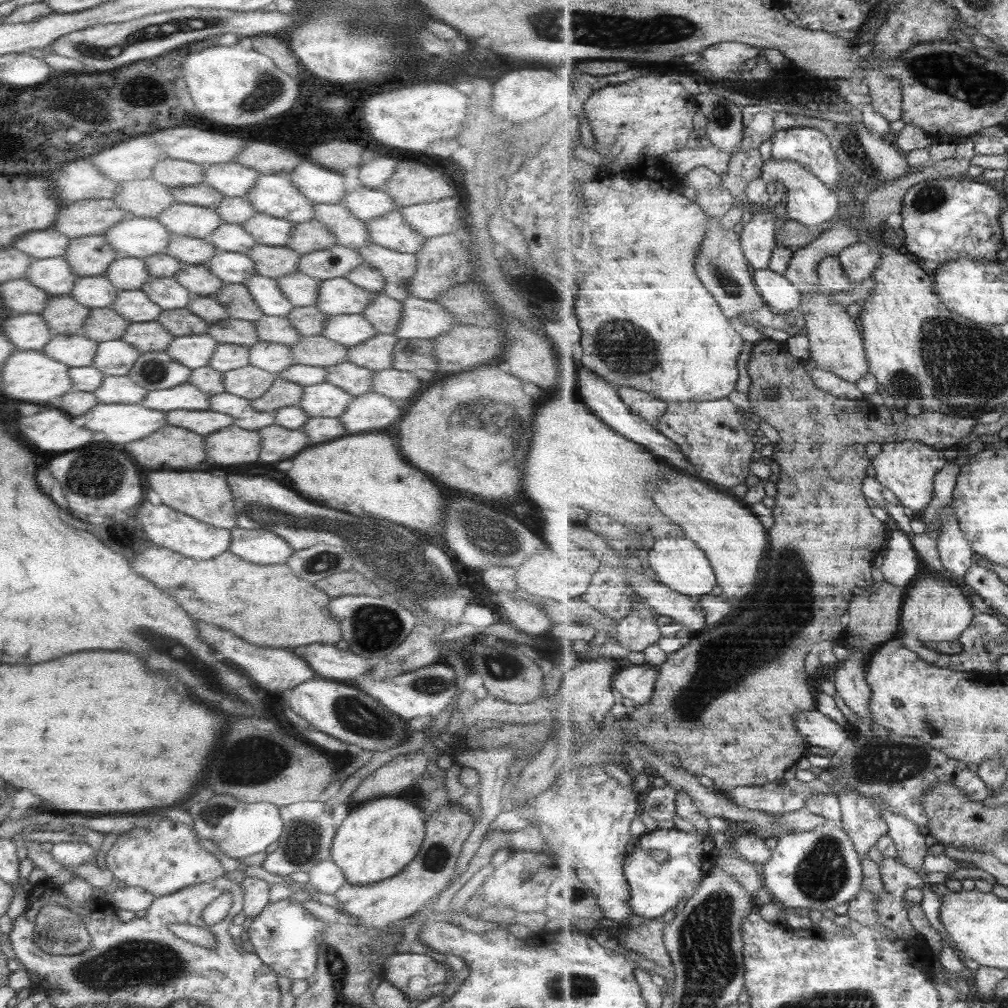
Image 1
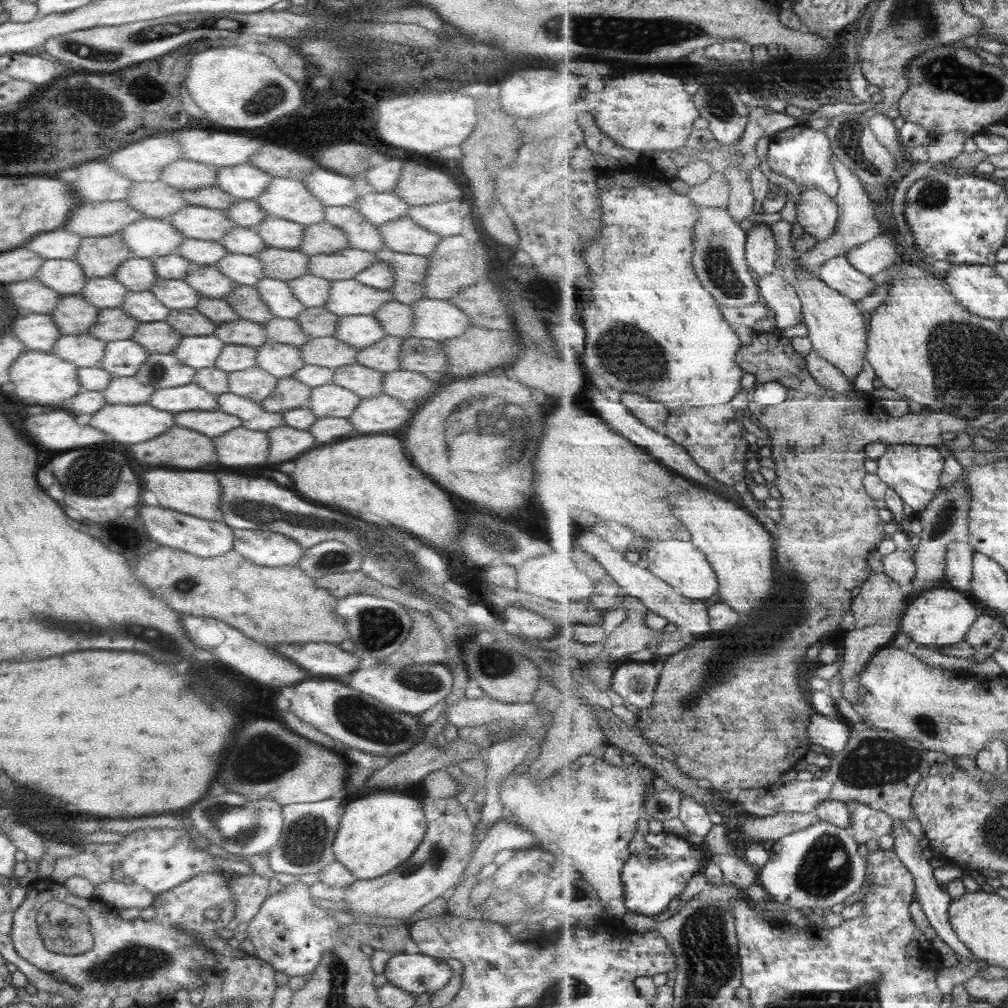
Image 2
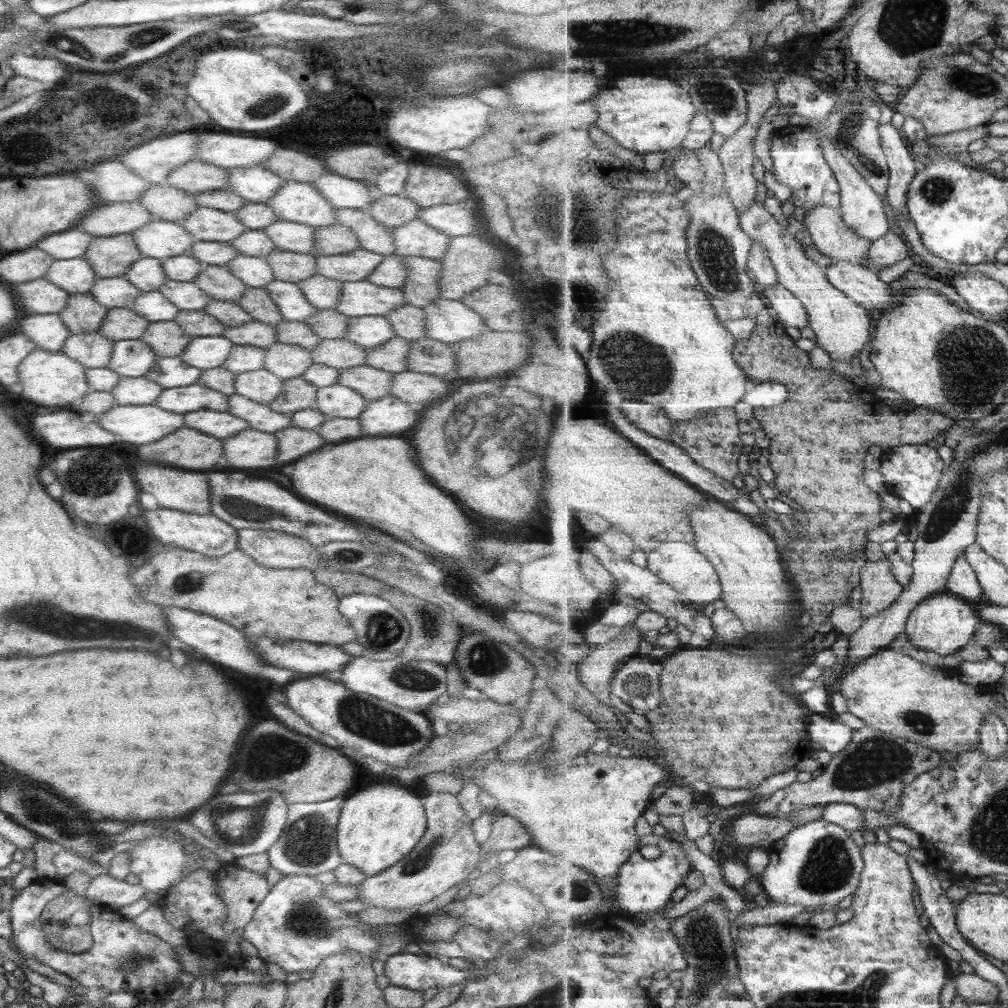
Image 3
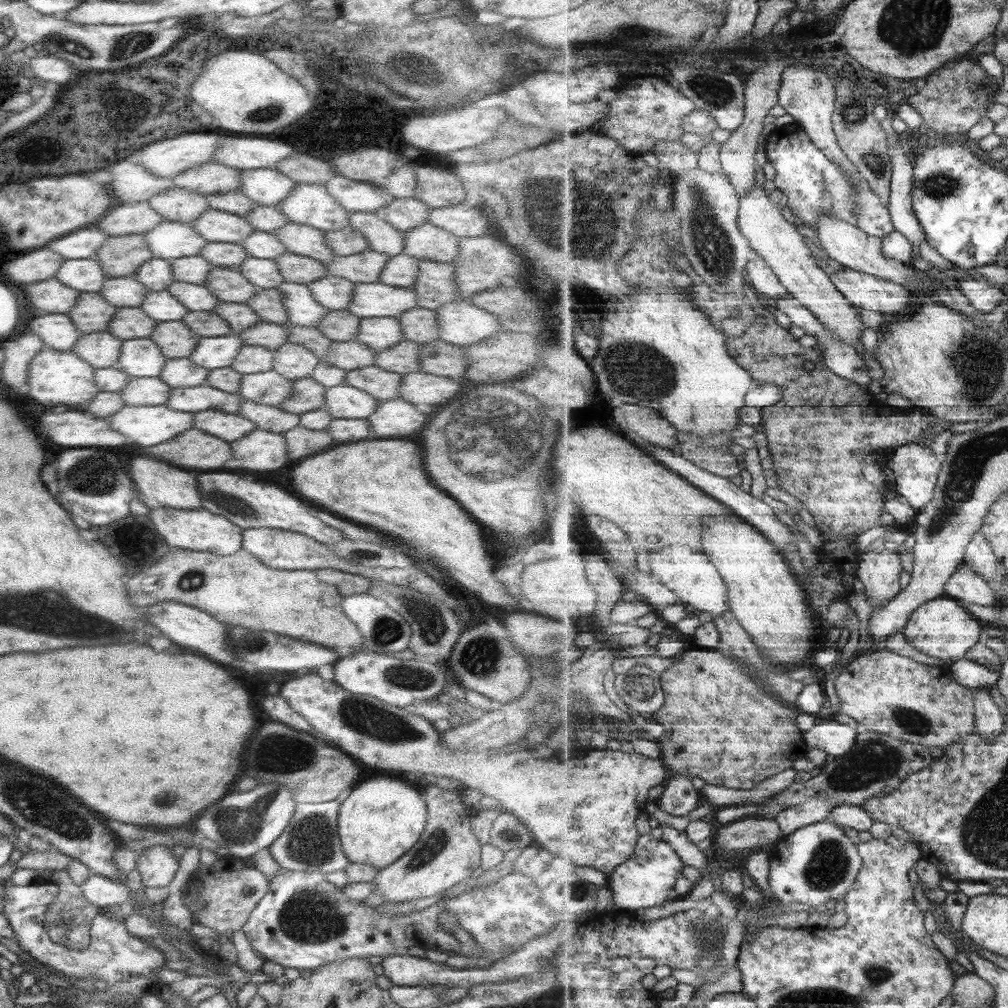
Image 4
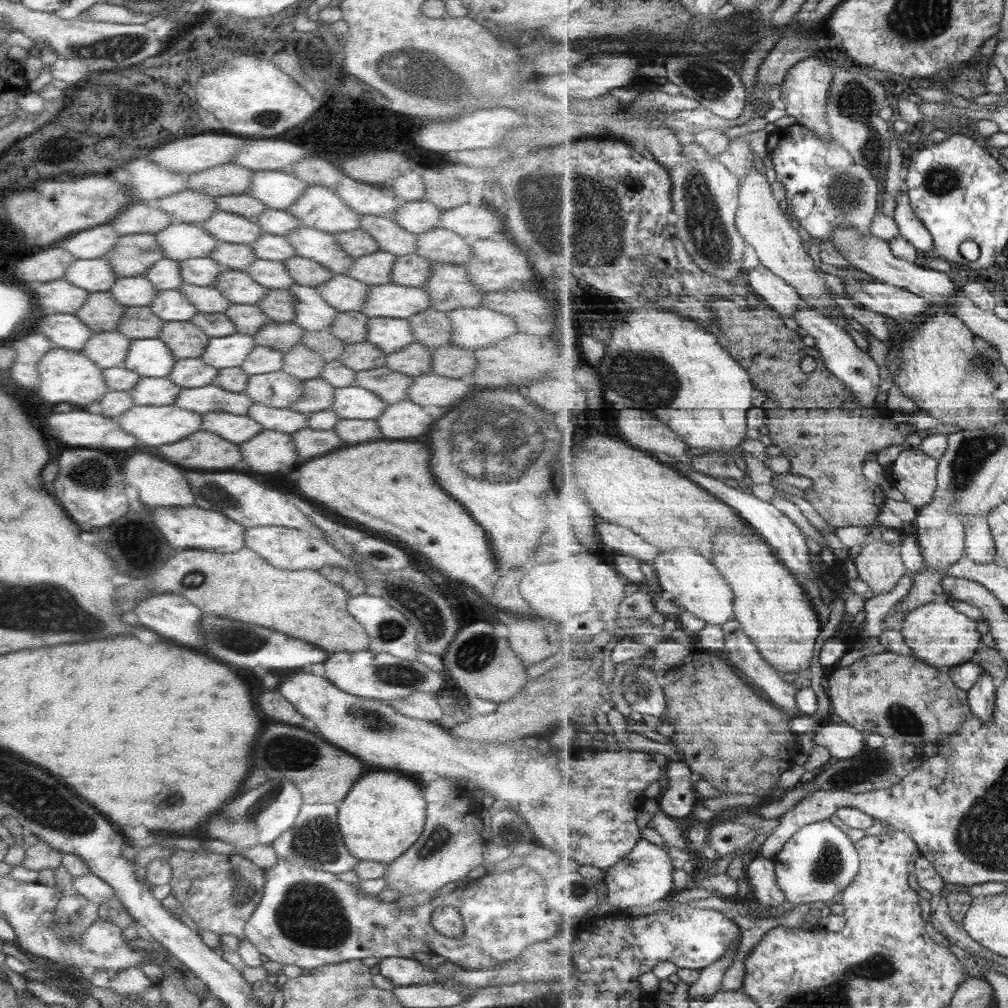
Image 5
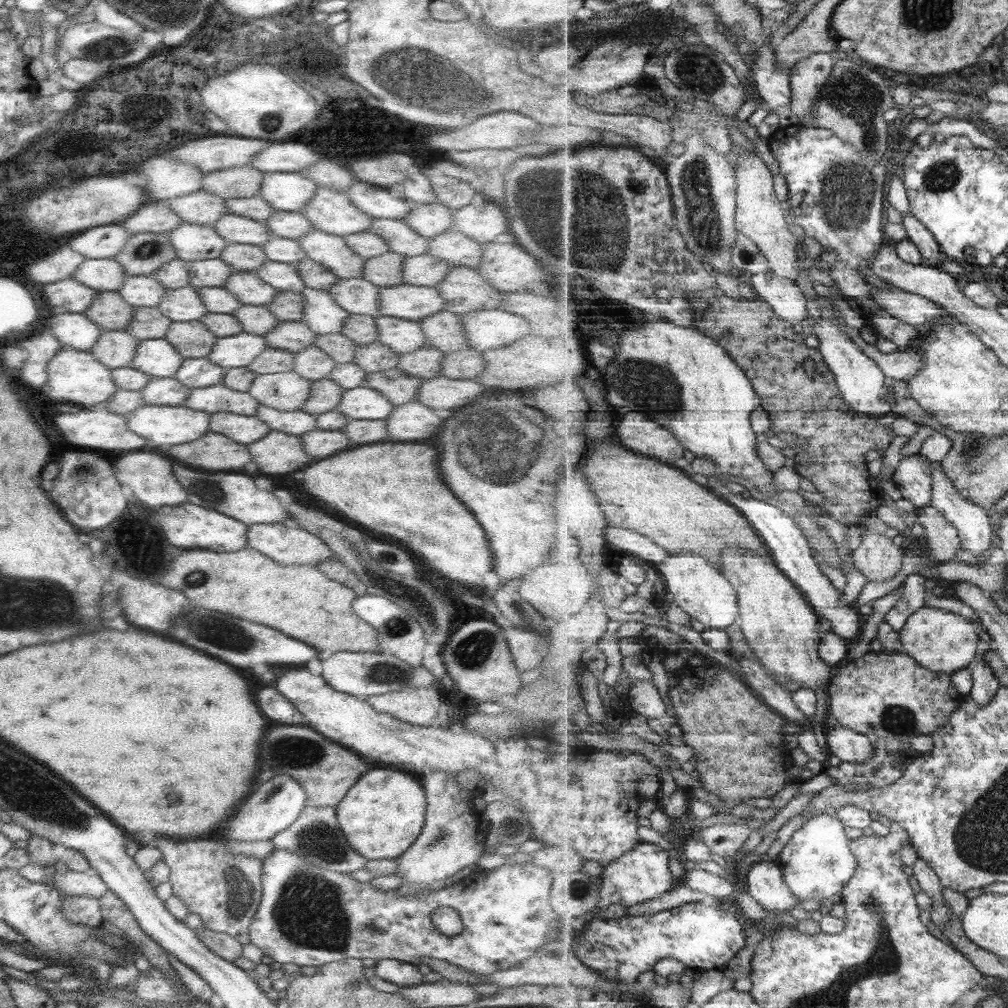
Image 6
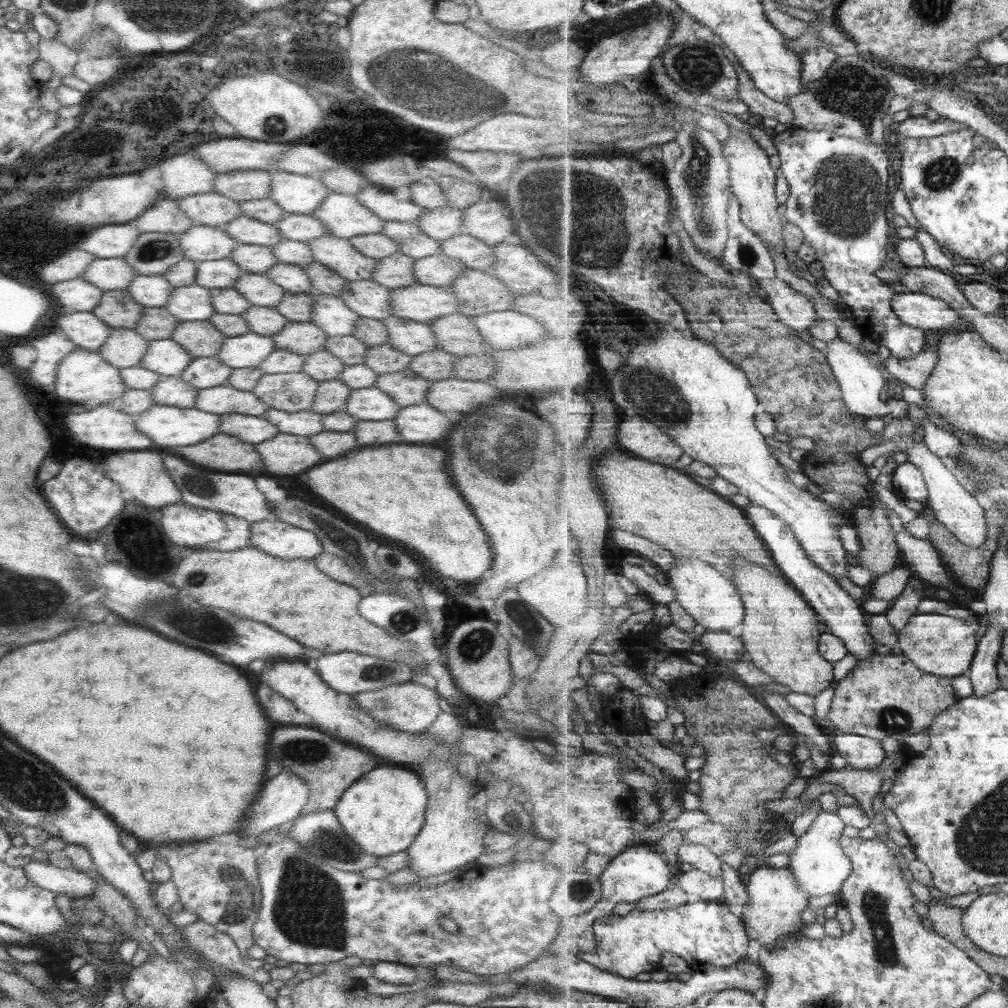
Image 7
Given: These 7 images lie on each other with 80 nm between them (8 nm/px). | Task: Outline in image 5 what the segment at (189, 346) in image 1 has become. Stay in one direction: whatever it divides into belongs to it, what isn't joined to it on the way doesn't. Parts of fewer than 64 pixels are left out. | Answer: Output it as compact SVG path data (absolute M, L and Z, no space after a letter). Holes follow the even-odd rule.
M233 333L221 338L208 338L198 359L217 371L239 367L245 355L254 346L253 339L245 334Z

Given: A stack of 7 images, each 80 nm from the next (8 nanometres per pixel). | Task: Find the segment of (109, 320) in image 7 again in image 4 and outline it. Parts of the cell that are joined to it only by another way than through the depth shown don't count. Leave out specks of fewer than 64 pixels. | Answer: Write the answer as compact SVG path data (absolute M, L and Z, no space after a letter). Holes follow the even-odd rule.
M81 293L66 315L72 326L84 335L105 331L116 310L98 293Z

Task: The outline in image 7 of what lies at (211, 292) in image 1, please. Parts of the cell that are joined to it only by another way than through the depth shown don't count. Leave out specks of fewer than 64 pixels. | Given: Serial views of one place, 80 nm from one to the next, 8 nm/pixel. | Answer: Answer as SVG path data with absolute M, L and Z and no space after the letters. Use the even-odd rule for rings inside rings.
M241 273L233 283L233 289L238 291L247 303L269 308L283 300L286 293L265 275L253 273Z

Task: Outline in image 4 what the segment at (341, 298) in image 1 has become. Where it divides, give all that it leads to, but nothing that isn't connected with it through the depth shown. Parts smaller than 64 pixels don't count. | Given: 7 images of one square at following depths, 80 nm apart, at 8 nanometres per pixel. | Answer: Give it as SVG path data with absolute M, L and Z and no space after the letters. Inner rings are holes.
M379 282L354 285L351 300L344 309L359 319L361 317L395 319L407 309L417 307L417 297L411 288L389 287Z

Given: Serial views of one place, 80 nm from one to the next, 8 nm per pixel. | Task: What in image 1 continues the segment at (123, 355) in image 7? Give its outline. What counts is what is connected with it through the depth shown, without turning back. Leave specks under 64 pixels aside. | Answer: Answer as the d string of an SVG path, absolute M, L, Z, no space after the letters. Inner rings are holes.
M51 335L42 348L45 356L69 368L91 366L97 342L79 335Z

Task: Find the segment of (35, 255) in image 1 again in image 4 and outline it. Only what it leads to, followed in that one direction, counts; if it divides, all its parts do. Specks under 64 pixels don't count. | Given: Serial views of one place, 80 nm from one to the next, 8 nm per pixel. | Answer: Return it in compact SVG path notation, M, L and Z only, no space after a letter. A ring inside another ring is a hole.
M89 226L89 228L75 230L75 232L67 234L67 236L51 240L47 244L47 248L53 250L55 254L59 254L65 260L91 259L95 254L95 250L107 238L109 237L103 235L99 229Z

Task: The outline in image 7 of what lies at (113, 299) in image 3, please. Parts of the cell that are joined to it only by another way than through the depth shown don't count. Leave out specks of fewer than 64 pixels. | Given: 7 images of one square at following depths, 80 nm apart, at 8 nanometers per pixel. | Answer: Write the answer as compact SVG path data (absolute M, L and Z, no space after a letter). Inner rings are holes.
M133 275L125 288L125 292L129 294L128 298L145 308L162 307L167 302L171 290L173 288L163 275Z

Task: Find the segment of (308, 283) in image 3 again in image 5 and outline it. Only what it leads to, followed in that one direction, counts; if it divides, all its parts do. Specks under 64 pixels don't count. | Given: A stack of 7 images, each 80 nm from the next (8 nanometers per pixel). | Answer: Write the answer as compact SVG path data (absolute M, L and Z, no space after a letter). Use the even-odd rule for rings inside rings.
M332 274L329 280L319 284L316 290L319 297L336 312L359 311L367 296L367 284L357 282L345 274Z

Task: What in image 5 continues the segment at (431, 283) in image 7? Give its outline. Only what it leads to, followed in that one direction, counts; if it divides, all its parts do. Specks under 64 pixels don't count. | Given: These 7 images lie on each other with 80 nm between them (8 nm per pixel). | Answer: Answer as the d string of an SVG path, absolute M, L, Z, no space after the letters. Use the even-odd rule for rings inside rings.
M407 254L395 257L395 262L390 270L390 283L403 287L423 288L423 283L429 274L433 263L417 255Z

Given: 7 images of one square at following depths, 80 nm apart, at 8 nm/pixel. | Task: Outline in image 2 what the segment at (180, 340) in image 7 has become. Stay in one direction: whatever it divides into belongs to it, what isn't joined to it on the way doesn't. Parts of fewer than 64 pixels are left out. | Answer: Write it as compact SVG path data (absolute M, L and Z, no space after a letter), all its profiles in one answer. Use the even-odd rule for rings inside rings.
M164 320L159 322L139 323L129 336L147 355L172 354L179 340L183 337L175 332Z

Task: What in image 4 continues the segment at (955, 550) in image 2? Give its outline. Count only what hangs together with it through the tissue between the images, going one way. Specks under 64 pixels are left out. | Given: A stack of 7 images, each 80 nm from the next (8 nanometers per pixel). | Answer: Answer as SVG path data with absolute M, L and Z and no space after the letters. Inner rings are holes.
M970 565L959 566L957 572L948 580L946 595L957 599L964 606L970 604L990 607L1003 606L998 593Z

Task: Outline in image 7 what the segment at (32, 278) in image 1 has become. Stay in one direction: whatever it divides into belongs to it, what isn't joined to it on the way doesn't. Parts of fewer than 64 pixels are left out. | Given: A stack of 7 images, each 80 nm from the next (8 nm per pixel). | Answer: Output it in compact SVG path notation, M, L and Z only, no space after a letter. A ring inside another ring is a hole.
M99 258L93 260L81 273L80 278L95 286L99 291L125 290L134 272L119 258Z

